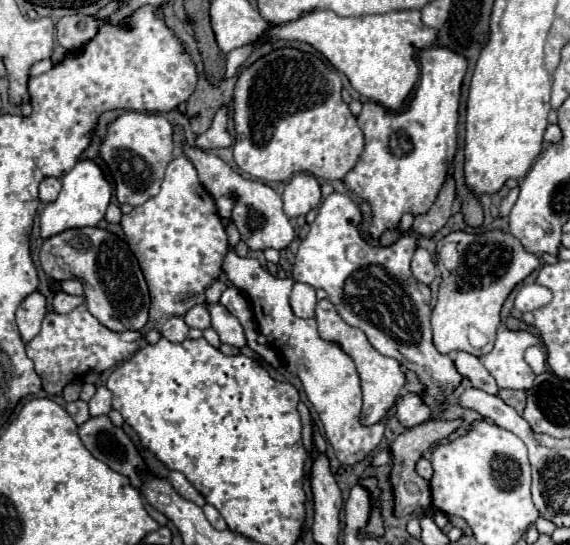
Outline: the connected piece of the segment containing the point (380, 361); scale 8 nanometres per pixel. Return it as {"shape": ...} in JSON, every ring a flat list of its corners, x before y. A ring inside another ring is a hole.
{"shape":[[321,300,317,302,315,308,315,320,319,324,319,336,327,342,335,342,341,346,341,350,345,354,349,354,357,366,359,378,361,378,363,406,360,421,365,426,371,426,375,422,379,422,387,410,395,404,397,396,403,390,405,384,405,374,399,368,399,362,393,358,387,358,383,354,379,354,367,340,367,336,359,330,359,328,351,328,349,324,343,322,343,318,335,312,335,306,329,300]]}

